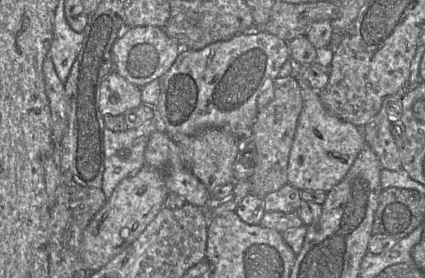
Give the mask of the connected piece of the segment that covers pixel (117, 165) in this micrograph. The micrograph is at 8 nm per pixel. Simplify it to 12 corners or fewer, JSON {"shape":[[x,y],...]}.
{"shape":[[159,115],[135,129],[104,130],[102,190],[145,165],[151,134],[162,131]]}

